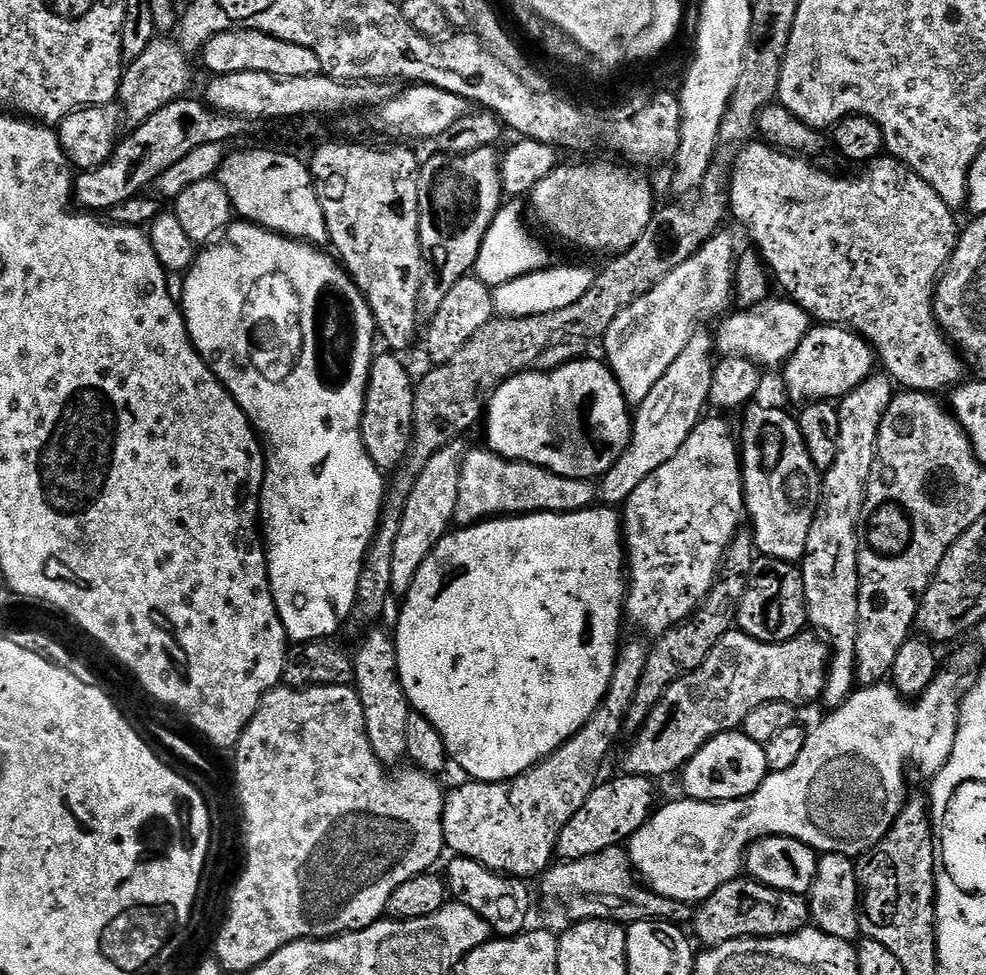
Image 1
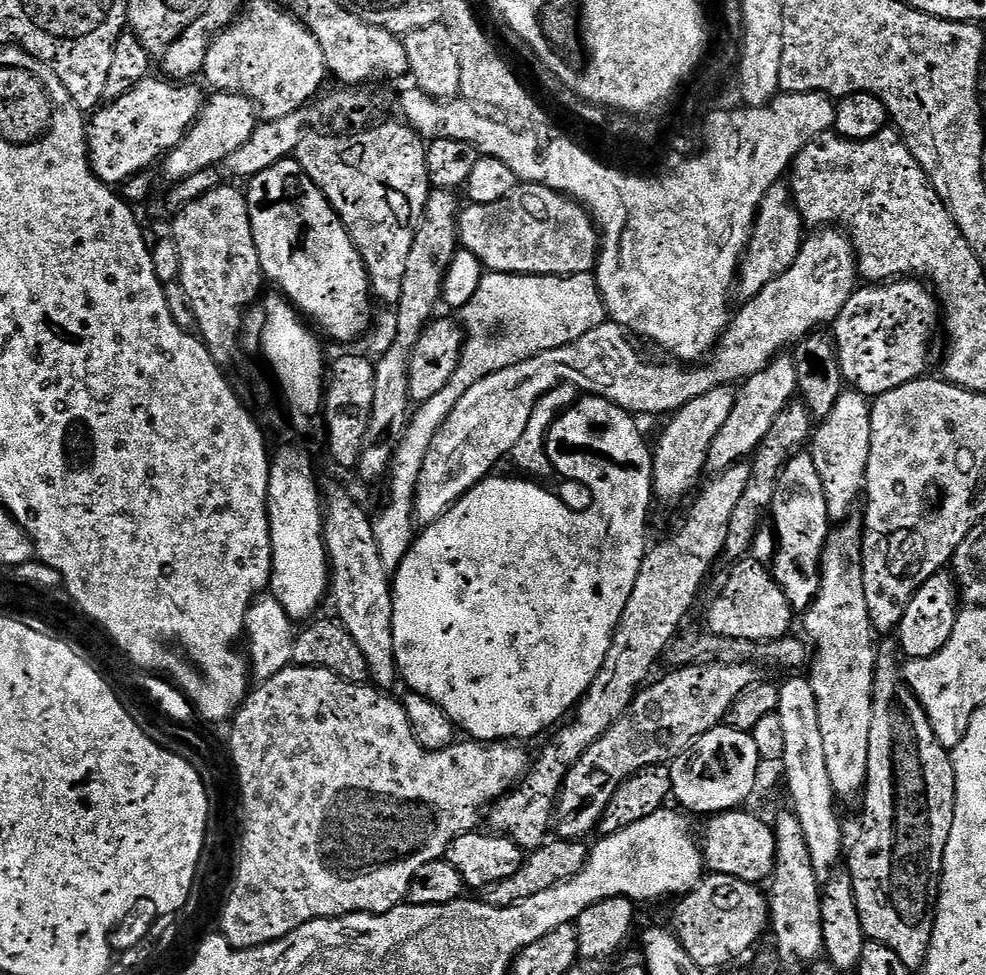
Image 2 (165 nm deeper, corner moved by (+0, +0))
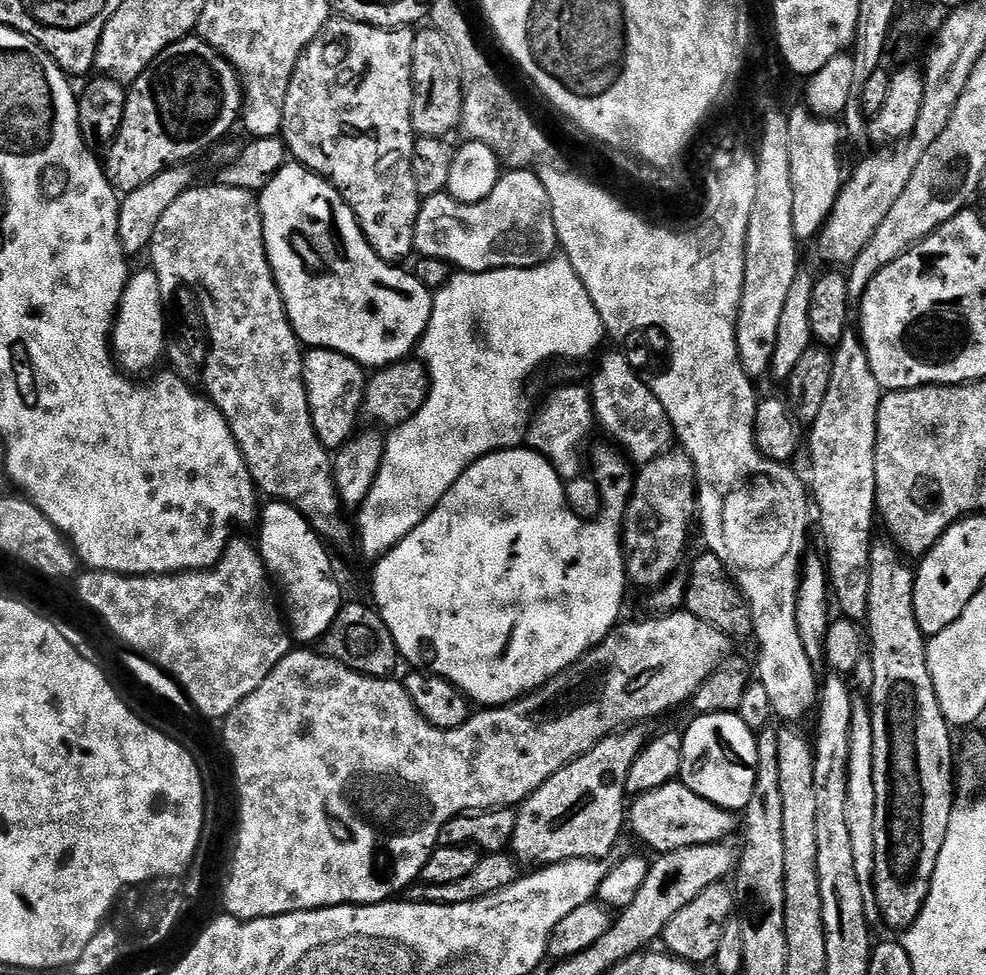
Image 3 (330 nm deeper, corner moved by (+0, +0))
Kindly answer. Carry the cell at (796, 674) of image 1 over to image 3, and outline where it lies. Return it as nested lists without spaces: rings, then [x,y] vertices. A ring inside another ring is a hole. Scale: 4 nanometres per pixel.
[[[629,726],[619,732],[613,732],[611,736],[607,736],[602,742],[598,742],[586,754],[582,754],[577,760],[572,760],[562,770],[558,770],[548,781],[542,786],[538,786],[538,790],[531,792],[528,797],[524,799],[523,804],[519,805],[516,812],[516,825],[514,826],[514,834],[512,835],[512,842],[510,845],[510,852],[517,861],[532,864],[528,866],[547,866],[550,864],[561,864],[567,860],[598,860],[601,858],[608,858],[612,852],[612,847],[620,838],[620,831],[625,831],[626,828],[626,804],[623,804],[620,799],[625,799],[626,793],[624,790],[624,783],[626,782],[626,774],[630,774],[630,766],[634,762],[634,758],[644,749],[645,744],[648,743],[649,733],[644,733],[645,729],[640,726]]]

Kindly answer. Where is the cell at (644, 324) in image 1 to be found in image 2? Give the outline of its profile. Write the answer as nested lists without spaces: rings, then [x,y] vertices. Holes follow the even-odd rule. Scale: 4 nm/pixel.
[[[781,182],[766,194],[766,198],[756,209],[756,222],[752,229],[752,238],[744,249],[744,255],[738,269],[738,296],[747,302],[755,298],[774,278],[778,278],[798,258],[800,248],[806,239],[806,225],[792,200],[787,183]]]

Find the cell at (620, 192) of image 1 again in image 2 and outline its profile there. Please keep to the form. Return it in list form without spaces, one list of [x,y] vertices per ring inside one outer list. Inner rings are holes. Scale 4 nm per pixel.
[[[521,183],[511,196],[507,196],[507,198],[498,202],[490,202],[489,204],[469,203],[458,217],[458,240],[463,251],[473,252],[488,272],[512,272],[516,276],[583,276],[591,273],[596,268],[596,259],[600,255],[600,237],[597,221],[590,215],[587,207],[577,203],[569,196],[546,187],[546,185],[533,183]]]

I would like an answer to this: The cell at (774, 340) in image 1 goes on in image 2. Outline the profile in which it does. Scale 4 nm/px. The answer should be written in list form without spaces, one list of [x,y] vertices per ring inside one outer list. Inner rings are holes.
[[[828,226],[809,235],[800,248],[798,258],[794,258],[790,270],[786,270],[778,278],[774,278],[774,282],[770,282],[770,286],[763,288],[755,298],[743,305],[744,309],[737,316],[735,313],[729,319],[728,327],[724,329],[720,343],[716,345],[710,359],[699,366],[689,366],[684,362],[651,364],[650,361],[644,360],[643,354],[636,349],[635,342],[637,343],[637,341],[633,339],[628,329],[623,328],[620,324],[605,322],[594,330],[582,334],[582,338],[578,338],[566,346],[539,352],[514,366],[506,366],[502,370],[474,382],[474,386],[470,386],[470,390],[466,390],[466,394],[462,394],[462,398],[458,398],[454,410],[450,410],[446,422],[435,432],[430,446],[427,447],[426,458],[423,459],[413,500],[415,523],[427,526],[437,521],[458,503],[479,480],[488,479],[490,473],[495,469],[492,467],[503,456],[504,459],[511,457],[518,438],[525,433],[526,424],[530,421],[530,414],[533,413],[535,404],[543,395],[554,390],[559,384],[573,384],[581,393],[600,396],[640,418],[643,416],[663,416],[664,418],[676,413],[692,399],[706,394],[707,391],[724,385],[735,385],[735,380],[737,382],[748,380],[763,368],[767,368],[785,350],[799,344],[805,336],[810,336],[813,332],[823,329],[825,327],[823,324],[831,325],[838,318],[842,306],[846,306],[846,302],[852,297],[857,287],[856,250],[843,231]]]

